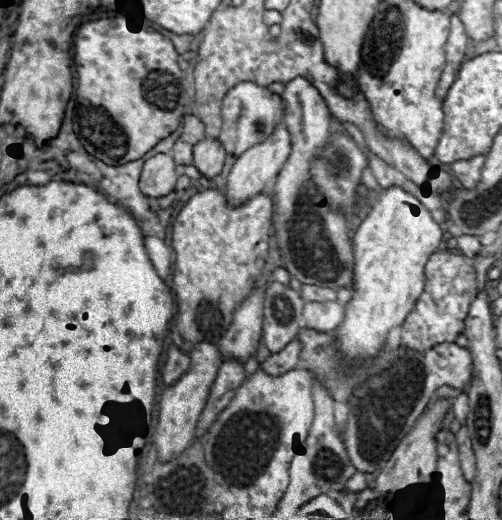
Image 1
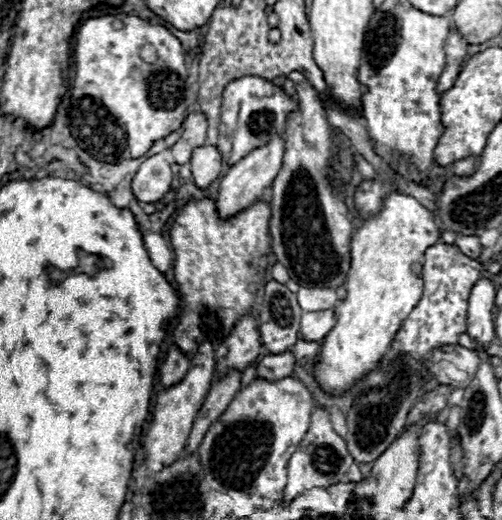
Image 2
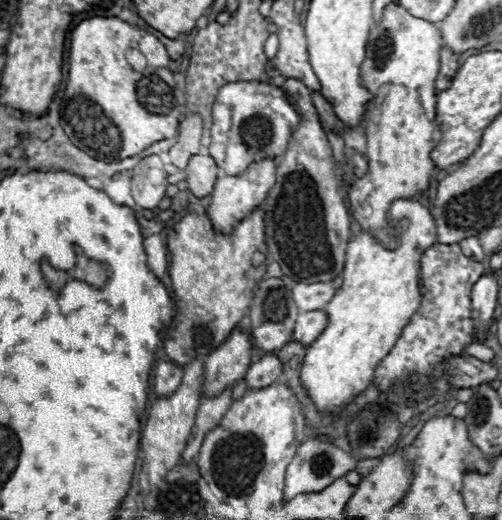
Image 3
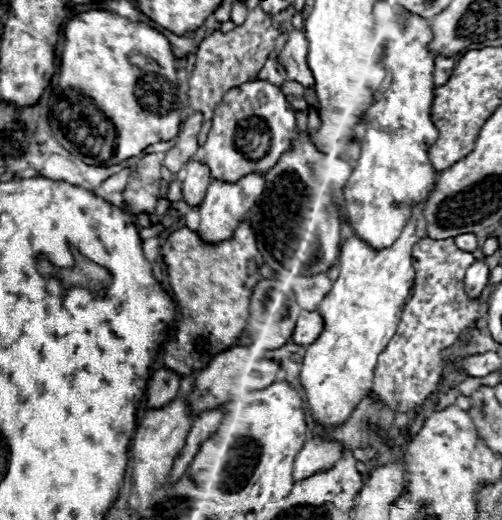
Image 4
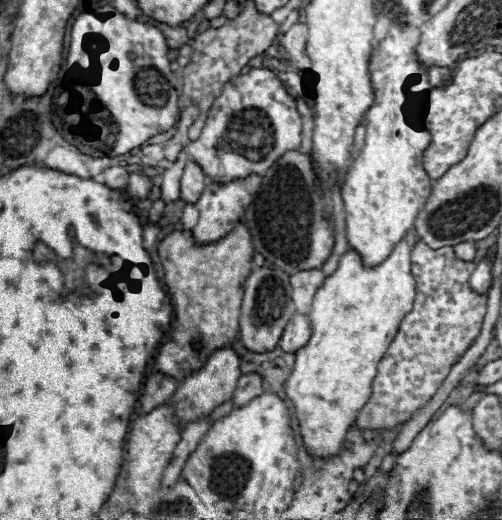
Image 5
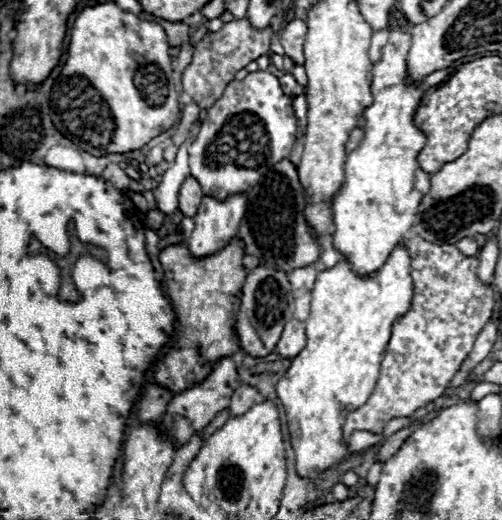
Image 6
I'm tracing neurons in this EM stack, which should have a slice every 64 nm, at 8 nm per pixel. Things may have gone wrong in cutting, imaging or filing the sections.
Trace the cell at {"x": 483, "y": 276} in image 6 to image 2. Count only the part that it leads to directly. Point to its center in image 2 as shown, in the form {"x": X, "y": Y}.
{"x": 482, "y": 301}

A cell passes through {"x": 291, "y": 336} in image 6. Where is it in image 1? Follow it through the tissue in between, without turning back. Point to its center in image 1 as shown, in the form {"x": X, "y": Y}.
{"x": 322, "y": 317}

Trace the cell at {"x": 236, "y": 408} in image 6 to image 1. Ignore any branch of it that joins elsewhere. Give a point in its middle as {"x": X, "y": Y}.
{"x": 279, "y": 364}

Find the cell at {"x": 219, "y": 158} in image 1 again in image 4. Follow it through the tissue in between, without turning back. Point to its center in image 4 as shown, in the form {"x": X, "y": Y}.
{"x": 196, "y": 176}

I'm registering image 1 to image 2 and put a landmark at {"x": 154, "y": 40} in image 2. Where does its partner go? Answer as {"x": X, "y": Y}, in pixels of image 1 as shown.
{"x": 146, "y": 43}

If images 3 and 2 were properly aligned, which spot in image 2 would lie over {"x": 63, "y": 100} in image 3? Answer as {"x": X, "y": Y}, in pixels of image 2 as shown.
{"x": 66, "y": 100}

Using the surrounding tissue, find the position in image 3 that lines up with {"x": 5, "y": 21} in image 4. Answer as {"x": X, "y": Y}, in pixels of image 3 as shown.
{"x": 12, "y": 25}

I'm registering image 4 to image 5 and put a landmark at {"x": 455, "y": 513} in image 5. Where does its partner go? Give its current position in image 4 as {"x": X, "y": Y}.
{"x": 461, "y": 508}

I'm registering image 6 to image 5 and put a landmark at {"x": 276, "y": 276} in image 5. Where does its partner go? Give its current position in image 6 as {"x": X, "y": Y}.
{"x": 276, "y": 279}

